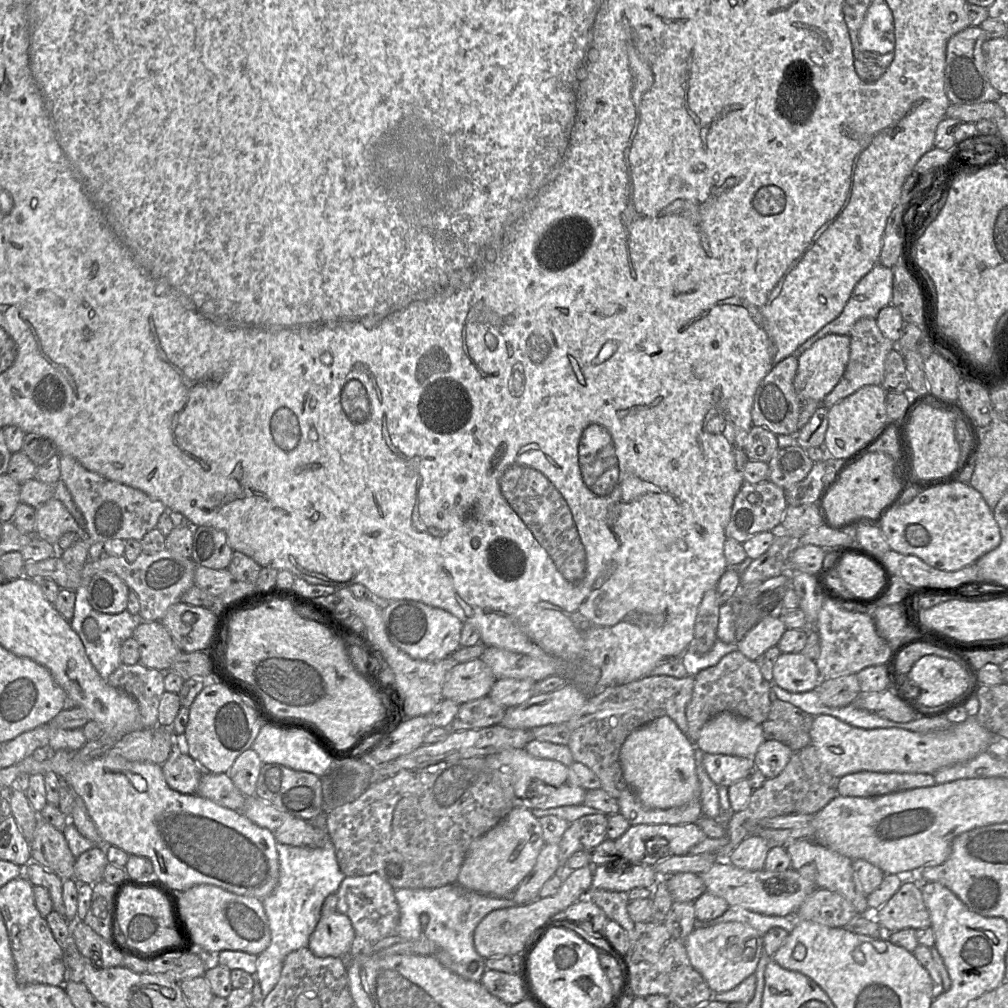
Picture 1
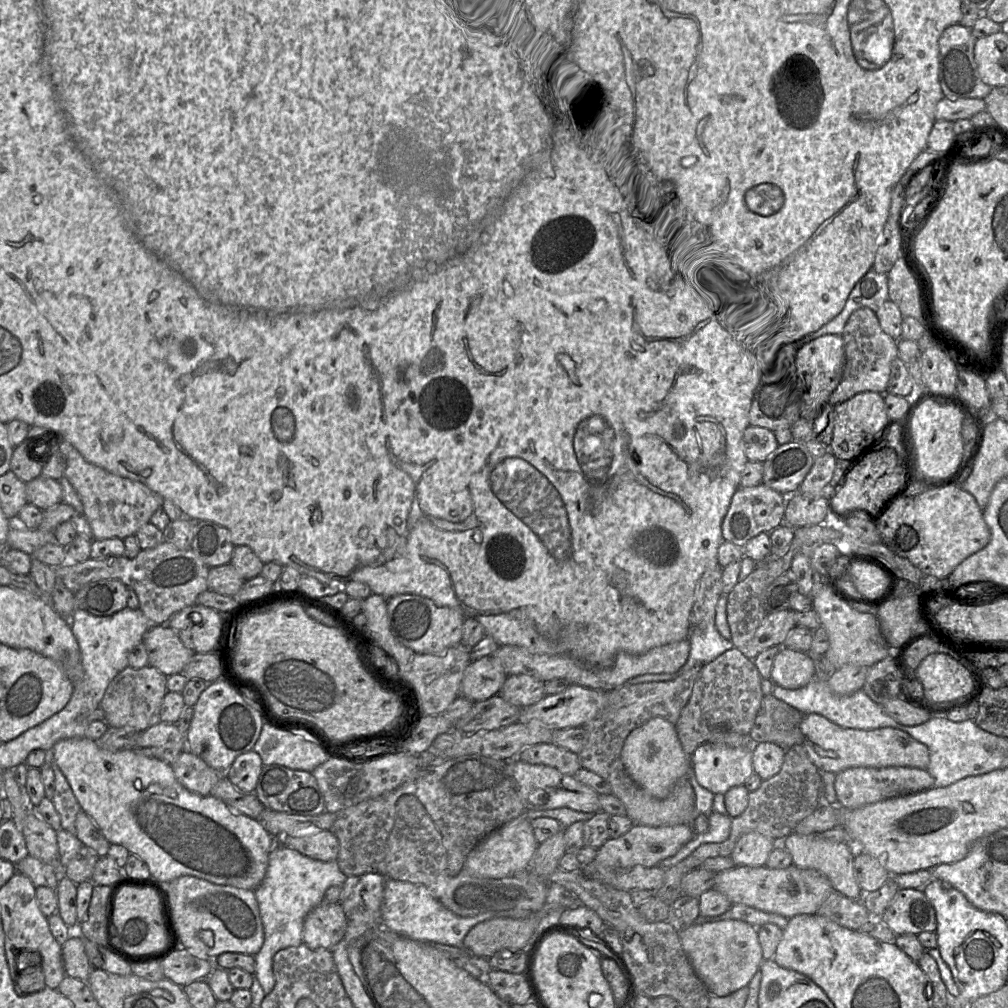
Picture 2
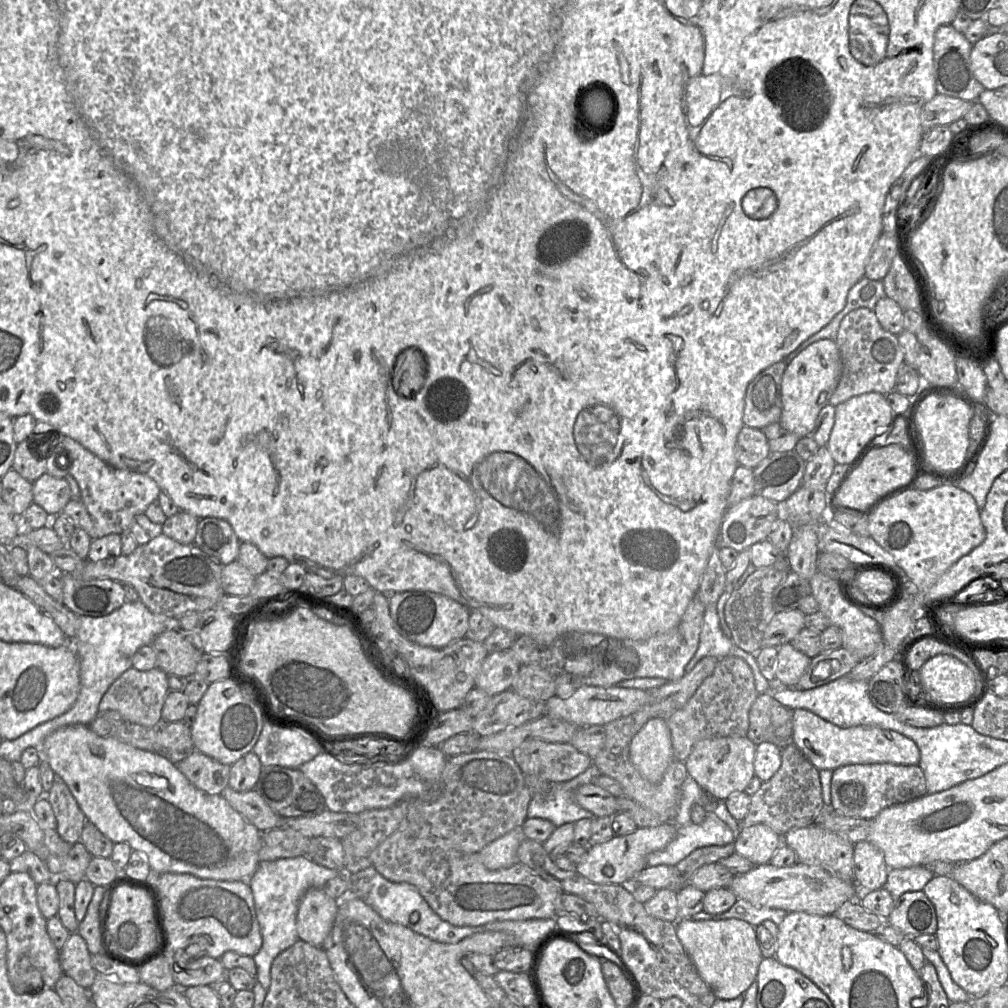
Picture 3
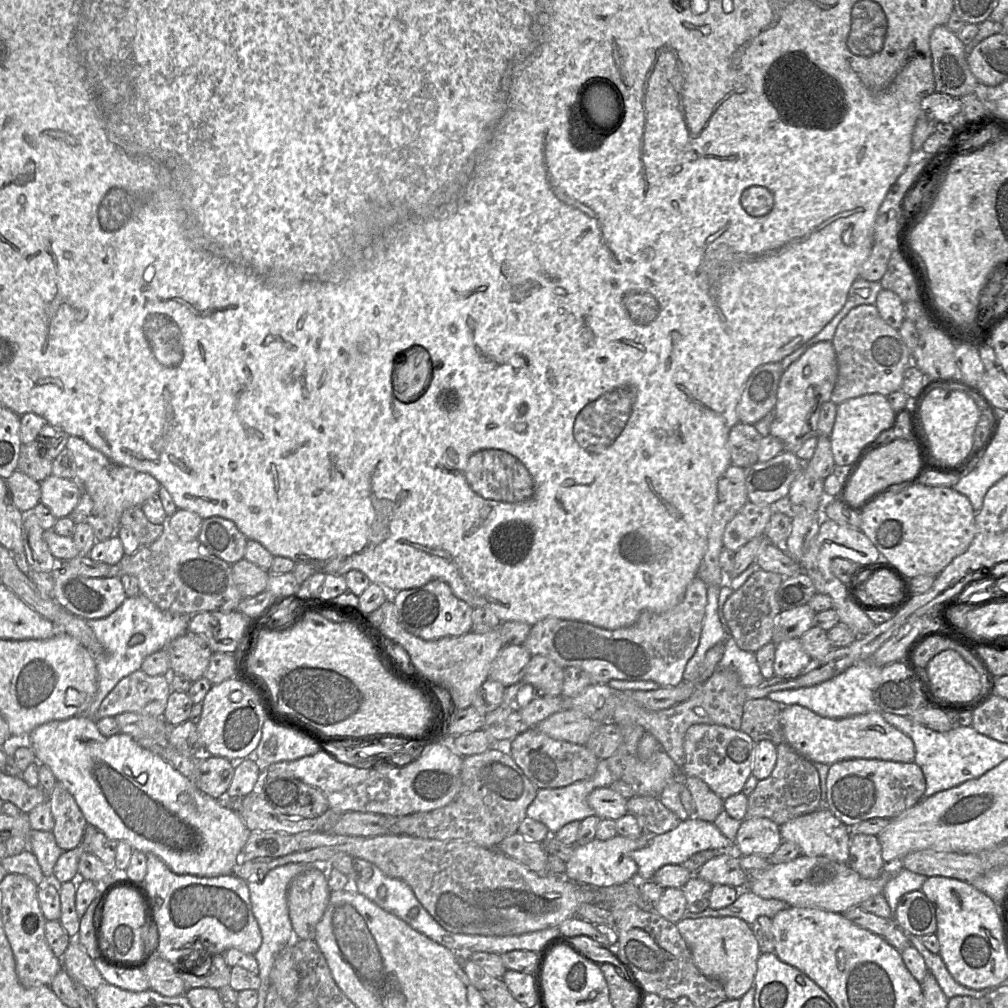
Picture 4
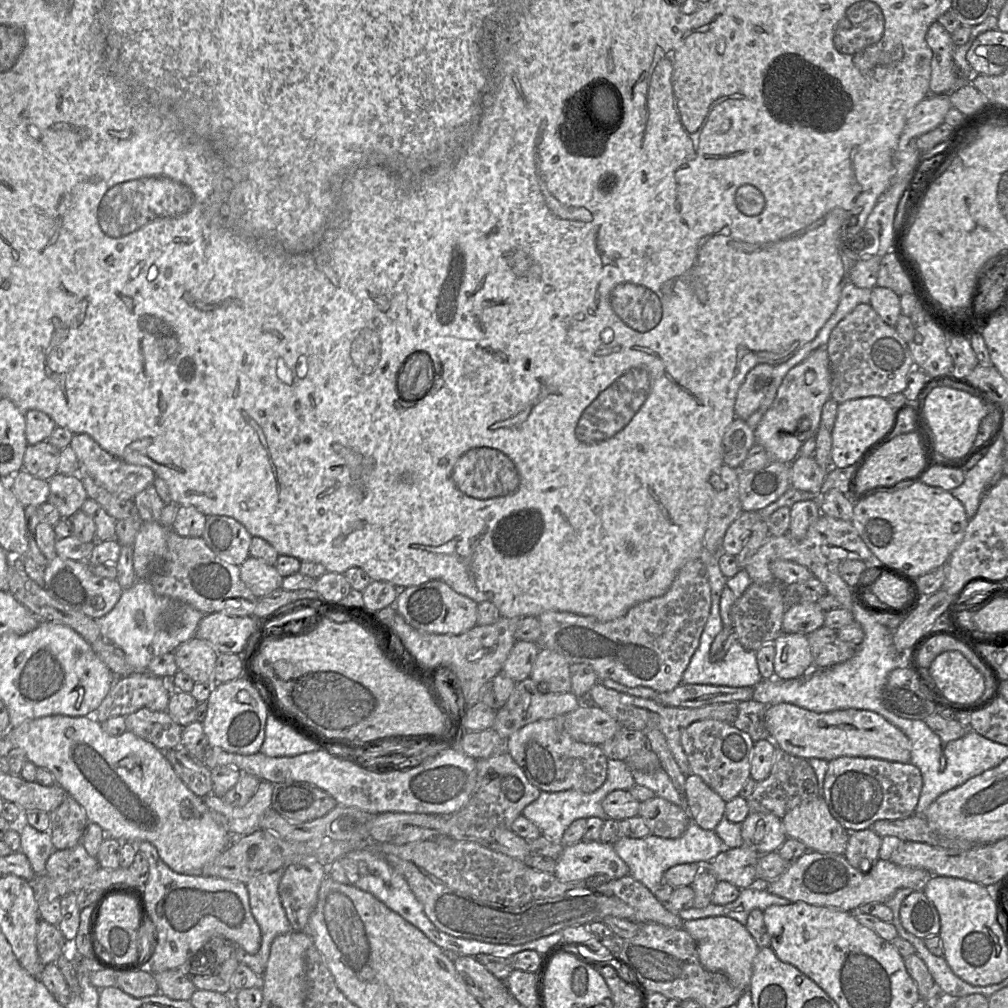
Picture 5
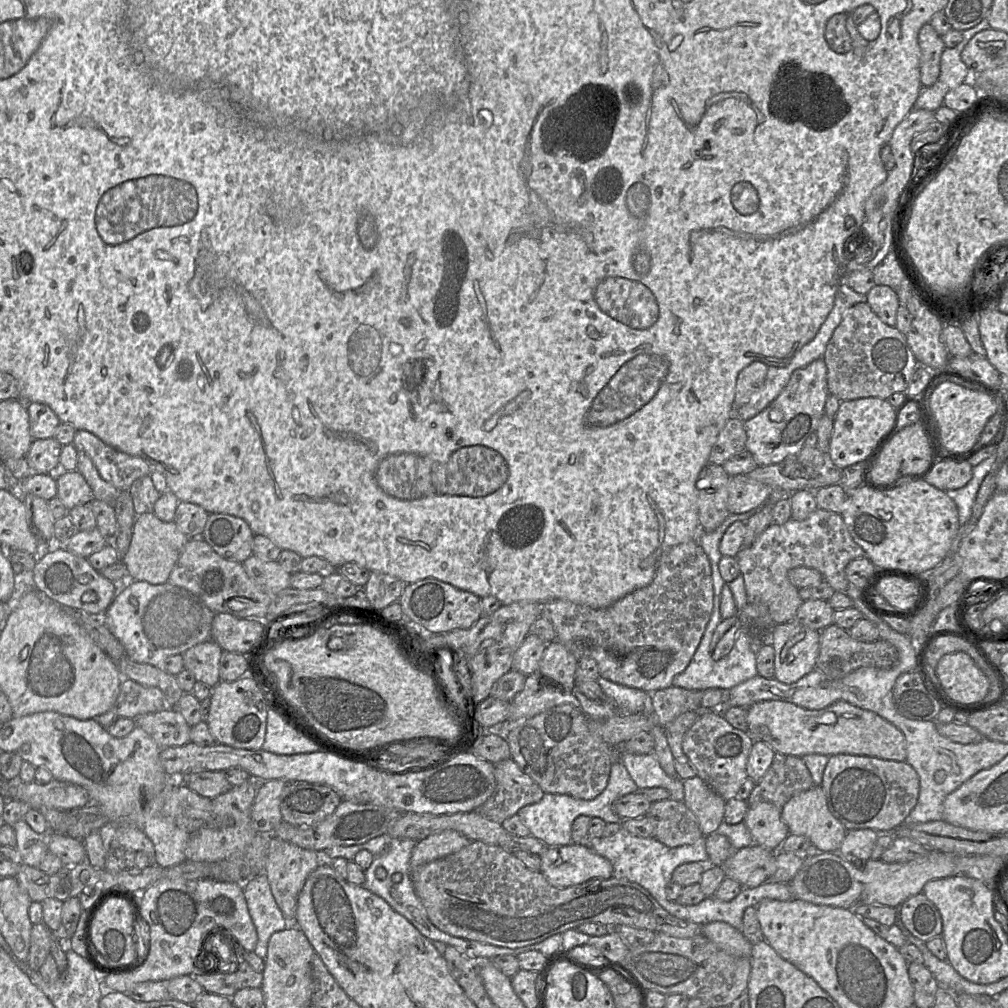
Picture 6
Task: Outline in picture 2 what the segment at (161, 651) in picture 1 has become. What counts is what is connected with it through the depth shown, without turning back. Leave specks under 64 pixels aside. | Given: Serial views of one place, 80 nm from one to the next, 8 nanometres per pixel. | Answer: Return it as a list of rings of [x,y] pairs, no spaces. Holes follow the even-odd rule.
[[[153,625],[143,636],[148,665],[165,676],[180,674],[194,652],[187,648],[168,625]]]

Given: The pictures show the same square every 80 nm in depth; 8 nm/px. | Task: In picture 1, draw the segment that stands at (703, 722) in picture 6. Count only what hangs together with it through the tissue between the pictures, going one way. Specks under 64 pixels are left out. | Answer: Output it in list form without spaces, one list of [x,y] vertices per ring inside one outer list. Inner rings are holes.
[[[704,753],[702,764],[718,787],[729,787],[739,780],[746,779],[755,768],[753,759],[725,754]]]

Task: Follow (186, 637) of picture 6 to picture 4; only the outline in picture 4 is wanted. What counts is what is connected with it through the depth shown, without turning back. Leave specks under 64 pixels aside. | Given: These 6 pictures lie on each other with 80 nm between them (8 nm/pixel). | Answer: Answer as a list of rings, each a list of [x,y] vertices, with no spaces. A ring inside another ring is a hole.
[[[139,594],[135,597],[127,597],[107,617],[86,620],[98,641],[103,645],[104,651],[99,655],[94,655],[97,669],[97,690],[90,706],[81,716],[95,719],[103,699],[122,678],[140,670],[143,660],[148,655],[165,649],[172,640],[188,632],[190,616],[161,610],[146,596]]]

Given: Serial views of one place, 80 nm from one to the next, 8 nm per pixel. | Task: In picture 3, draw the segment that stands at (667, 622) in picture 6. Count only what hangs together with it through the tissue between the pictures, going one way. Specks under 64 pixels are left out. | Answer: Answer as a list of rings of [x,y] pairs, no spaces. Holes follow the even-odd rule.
[[[695,595],[677,626],[645,640],[617,639],[589,632],[572,632],[560,636],[551,644],[544,645],[524,635],[517,637],[509,650],[521,665],[535,664],[553,675],[570,673],[578,677],[583,685],[610,687],[623,680],[646,677],[664,678],[668,682],[677,681],[684,676],[685,667],[698,648],[705,608],[699,597]]]

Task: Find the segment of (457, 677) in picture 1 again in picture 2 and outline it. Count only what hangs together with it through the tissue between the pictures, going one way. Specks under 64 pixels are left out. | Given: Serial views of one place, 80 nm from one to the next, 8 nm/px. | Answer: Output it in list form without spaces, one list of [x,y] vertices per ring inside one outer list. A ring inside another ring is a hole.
[[[494,656],[471,662],[464,671],[460,695],[474,703],[499,693],[508,675]]]

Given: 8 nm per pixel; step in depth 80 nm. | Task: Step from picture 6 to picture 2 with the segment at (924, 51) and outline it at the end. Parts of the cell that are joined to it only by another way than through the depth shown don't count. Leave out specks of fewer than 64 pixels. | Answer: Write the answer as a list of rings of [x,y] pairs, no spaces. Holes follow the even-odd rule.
[[[960,24],[947,27],[939,39],[939,82],[943,95],[951,100],[959,98],[984,99],[993,89],[981,79],[974,58],[977,38],[970,28]]]

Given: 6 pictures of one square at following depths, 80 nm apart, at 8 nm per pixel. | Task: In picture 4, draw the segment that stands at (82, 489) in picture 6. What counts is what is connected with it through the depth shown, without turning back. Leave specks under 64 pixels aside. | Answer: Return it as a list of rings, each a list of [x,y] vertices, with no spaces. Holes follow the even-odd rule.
[[[53,474],[40,482],[40,503],[44,504],[58,519],[70,516],[82,496],[82,488],[75,479]]]

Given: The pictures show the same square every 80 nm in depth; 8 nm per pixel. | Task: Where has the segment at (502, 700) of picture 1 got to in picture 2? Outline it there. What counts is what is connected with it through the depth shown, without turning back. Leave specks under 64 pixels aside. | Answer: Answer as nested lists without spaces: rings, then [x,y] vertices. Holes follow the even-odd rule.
[[[528,674],[508,676],[498,694],[520,708],[528,707],[546,695],[544,682]]]

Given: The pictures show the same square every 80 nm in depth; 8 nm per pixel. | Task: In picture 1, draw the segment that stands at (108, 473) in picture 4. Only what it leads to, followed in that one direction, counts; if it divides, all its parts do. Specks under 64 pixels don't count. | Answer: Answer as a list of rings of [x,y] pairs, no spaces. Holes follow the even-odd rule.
[[[68,455],[59,456],[60,479],[71,494],[72,500],[82,513],[89,542],[106,542],[113,539],[141,538],[156,527],[159,516],[166,506],[143,491],[113,481],[83,466]]]

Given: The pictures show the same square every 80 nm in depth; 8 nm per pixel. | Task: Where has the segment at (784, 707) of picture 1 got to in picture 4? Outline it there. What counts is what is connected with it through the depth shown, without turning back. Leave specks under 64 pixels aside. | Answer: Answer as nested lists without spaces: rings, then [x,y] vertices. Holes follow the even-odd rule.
[[[768,697],[746,700],[740,730],[755,743],[762,740],[771,741],[776,746],[785,743],[780,714],[782,706],[787,705],[780,705]]]

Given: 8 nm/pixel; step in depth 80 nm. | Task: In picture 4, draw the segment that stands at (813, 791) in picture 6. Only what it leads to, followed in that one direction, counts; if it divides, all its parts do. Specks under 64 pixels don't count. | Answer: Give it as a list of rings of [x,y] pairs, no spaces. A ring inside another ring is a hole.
[[[823,806],[820,809],[788,820],[780,826],[783,841],[793,842],[801,850],[801,855],[826,857],[833,861],[847,863],[849,859],[851,829]]]

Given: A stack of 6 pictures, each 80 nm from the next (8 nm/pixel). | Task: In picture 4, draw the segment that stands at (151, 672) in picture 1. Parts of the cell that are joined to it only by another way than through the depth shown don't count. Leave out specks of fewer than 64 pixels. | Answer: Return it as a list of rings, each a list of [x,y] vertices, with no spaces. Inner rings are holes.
[[[137,670],[122,678],[108,693],[95,719],[124,712],[162,717],[171,691],[169,676],[150,676]]]

